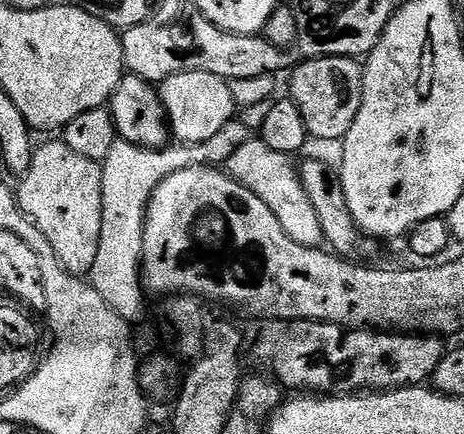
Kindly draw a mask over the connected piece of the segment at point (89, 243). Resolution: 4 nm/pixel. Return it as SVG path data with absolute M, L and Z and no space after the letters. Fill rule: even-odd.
M62 141L44 143L35 148L30 169L19 180L18 198L24 216L50 241L54 257L77 277L91 276L94 260L98 258L98 237L102 237L102 166L97 160L82 157Z

